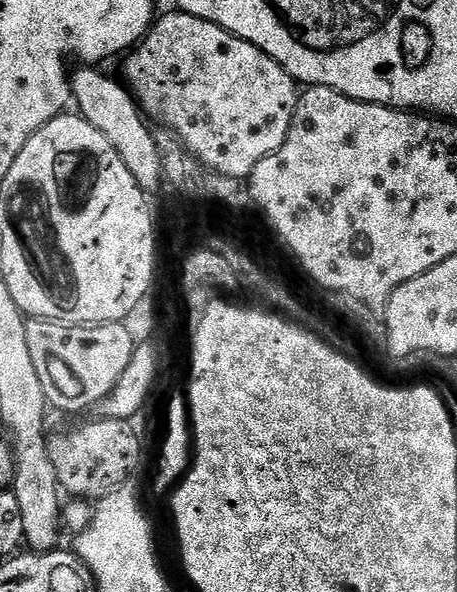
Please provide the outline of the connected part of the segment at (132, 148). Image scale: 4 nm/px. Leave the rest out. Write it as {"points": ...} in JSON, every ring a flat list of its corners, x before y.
{"points":[[79,66,76,69,76,72,74,69,70,73,69,79,74,107,79,107,76,108,78,115,88,120,97,130,101,130,105,138,109,138,121,162,129,166,129,174,133,174,133,178,142,186,144,192,154,194,164,179,162,164,158,158,158,150,154,146,152,129,145,123,138,103,118,79,115,81,113,77,99,72,103,70,98,67]]}

